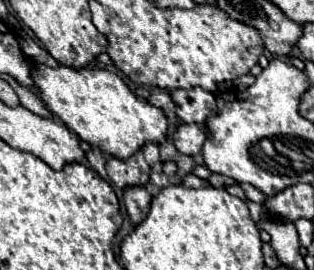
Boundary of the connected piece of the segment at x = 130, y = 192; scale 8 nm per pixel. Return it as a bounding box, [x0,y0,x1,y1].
[125,186,151,226]

